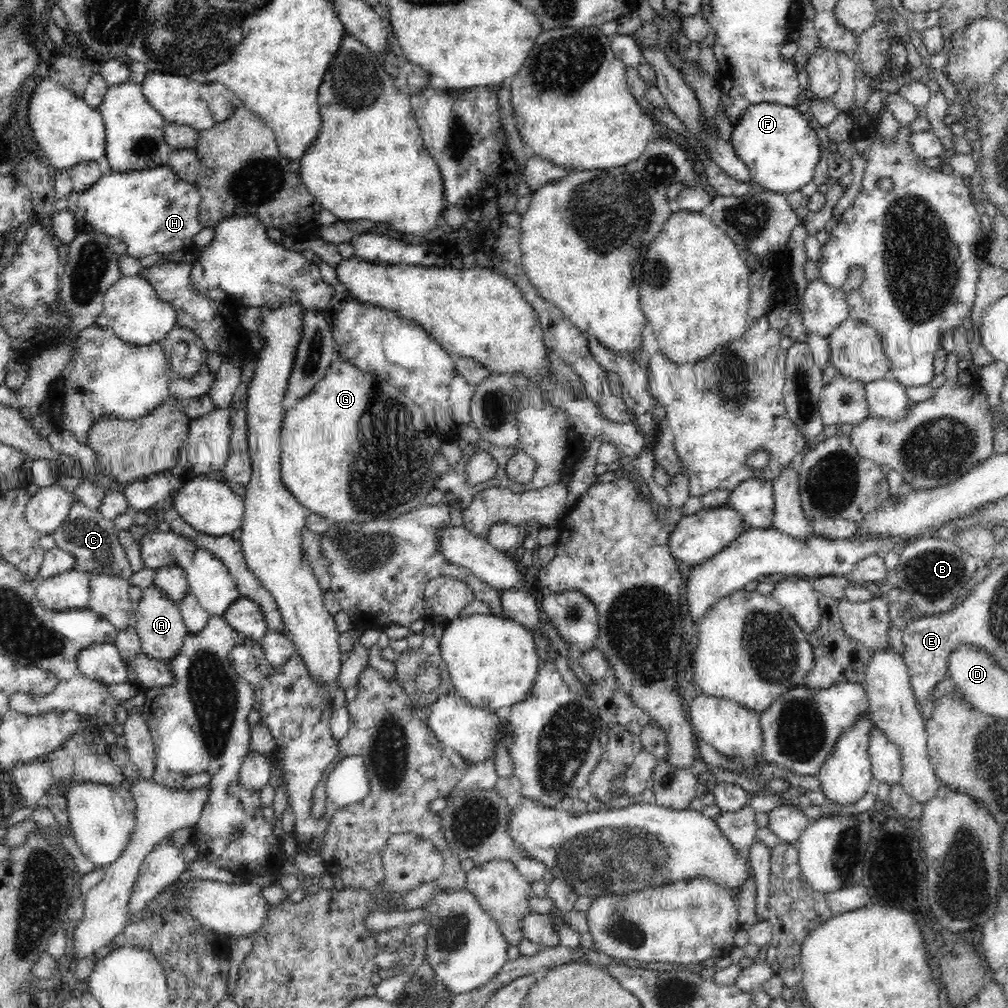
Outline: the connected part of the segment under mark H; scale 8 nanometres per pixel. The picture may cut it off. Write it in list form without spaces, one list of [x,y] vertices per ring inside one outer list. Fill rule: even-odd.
[[[167,164],[156,168],[117,171],[106,169],[84,192],[72,191],[64,204],[74,214],[79,233],[119,237],[135,259],[194,249],[193,238],[202,230],[199,204],[202,195],[195,183],[181,179]]]

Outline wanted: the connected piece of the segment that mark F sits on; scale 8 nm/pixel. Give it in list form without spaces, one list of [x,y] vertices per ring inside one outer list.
[[[756,103],[748,106],[732,127],[733,149],[745,162],[757,187],[788,195],[813,180],[816,163],[822,156],[820,142],[812,119],[798,107]]]

